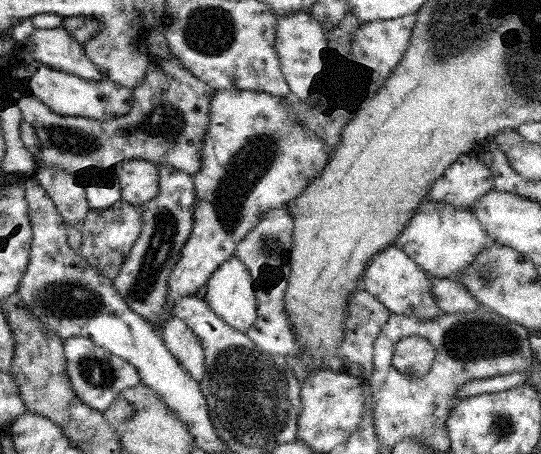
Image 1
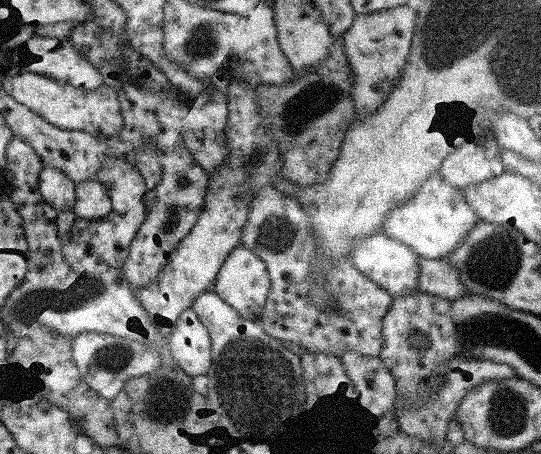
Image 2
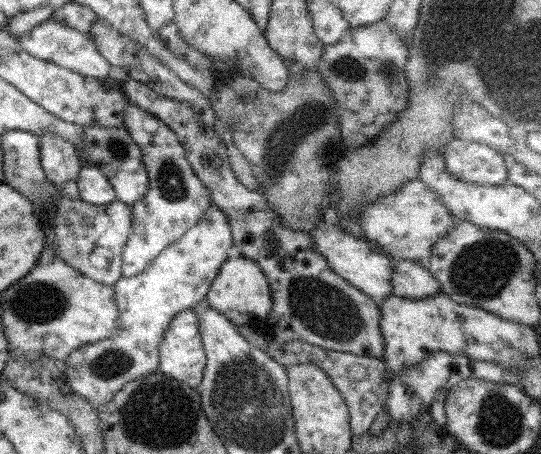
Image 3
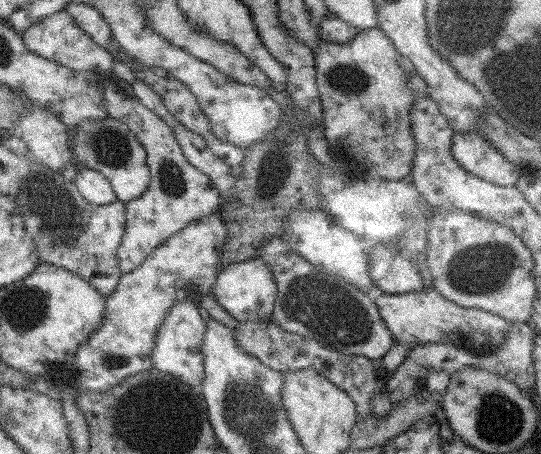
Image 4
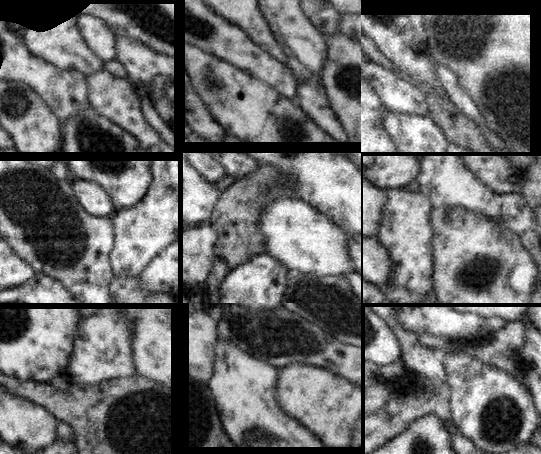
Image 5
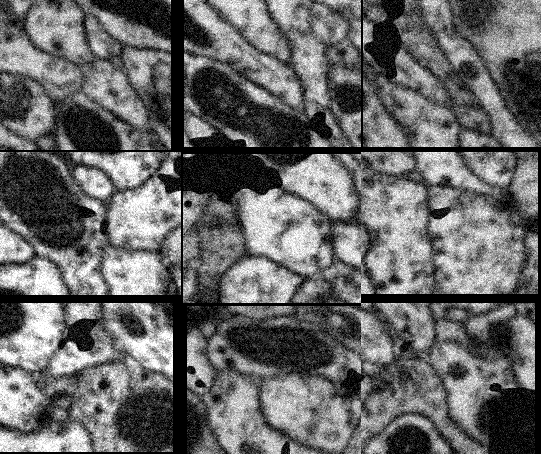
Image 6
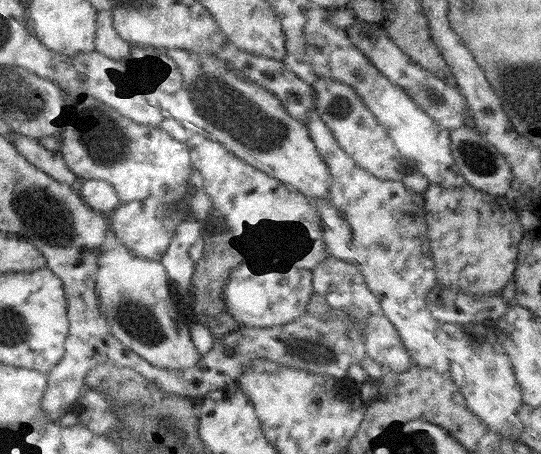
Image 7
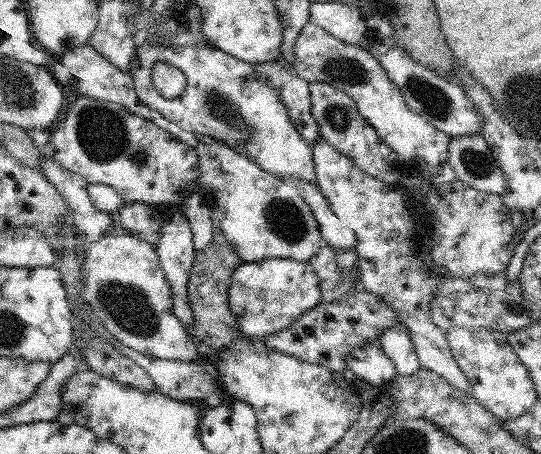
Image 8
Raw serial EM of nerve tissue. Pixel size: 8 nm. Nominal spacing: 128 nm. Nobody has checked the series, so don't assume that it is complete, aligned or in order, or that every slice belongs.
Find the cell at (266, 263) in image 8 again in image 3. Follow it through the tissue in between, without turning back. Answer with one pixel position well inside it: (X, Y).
(241, 292)

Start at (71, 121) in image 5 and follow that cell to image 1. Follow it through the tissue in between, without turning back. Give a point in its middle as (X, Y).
(137, 180)

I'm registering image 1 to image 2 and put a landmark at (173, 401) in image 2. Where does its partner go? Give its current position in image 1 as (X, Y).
(166, 412)

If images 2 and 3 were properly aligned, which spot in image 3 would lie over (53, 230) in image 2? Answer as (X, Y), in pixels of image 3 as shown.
(60, 219)

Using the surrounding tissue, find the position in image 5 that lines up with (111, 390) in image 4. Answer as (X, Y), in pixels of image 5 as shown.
(101, 396)

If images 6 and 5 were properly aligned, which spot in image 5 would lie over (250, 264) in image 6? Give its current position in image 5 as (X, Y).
(250, 263)

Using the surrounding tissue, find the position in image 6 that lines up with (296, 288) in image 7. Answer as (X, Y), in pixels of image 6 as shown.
(291, 285)

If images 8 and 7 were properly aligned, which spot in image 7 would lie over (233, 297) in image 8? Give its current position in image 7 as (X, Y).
(230, 297)

